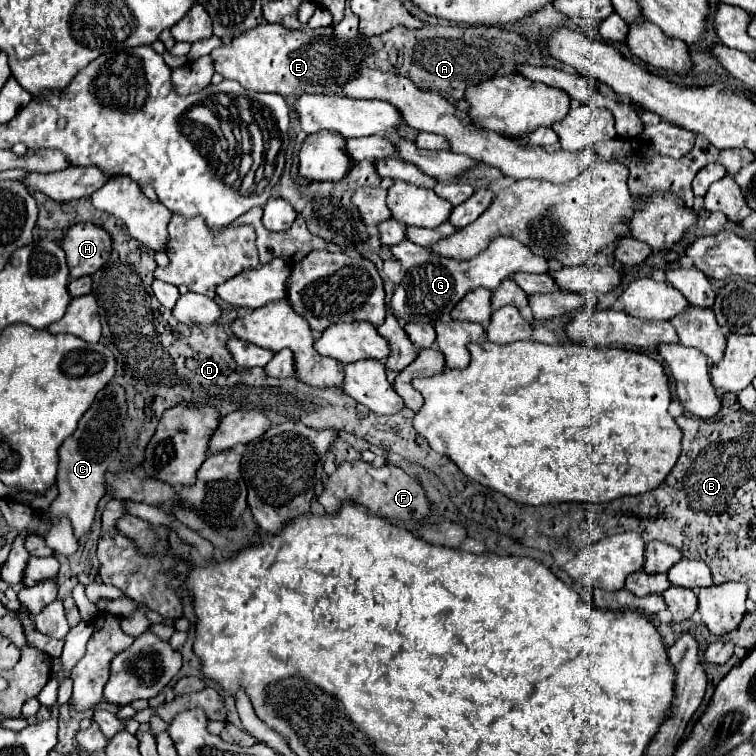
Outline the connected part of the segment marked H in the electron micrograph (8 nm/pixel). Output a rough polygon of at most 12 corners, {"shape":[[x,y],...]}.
{"shape":[[92,223],[66,229],[60,247],[70,279],[96,273],[112,239]]}

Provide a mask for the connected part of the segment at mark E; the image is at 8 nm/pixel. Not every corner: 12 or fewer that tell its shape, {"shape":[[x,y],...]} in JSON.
{"shape":[[358,17],[262,23],[212,51],[248,91],[336,95],[372,55]]}

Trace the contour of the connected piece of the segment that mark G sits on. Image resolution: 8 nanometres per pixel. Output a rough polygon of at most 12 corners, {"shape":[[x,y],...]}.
{"shape":[[512,237],[456,261],[402,241],[404,281],[390,311],[402,325],[448,321],[472,289],[496,291],[548,261]]}

